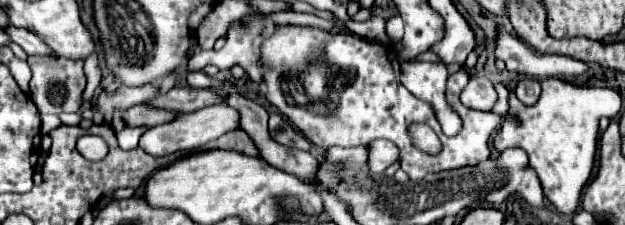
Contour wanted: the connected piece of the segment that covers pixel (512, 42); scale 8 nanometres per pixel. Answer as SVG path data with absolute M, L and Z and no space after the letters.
M498 25L496 57L506 63L506 69L524 77L544 79L570 75L570 57L566 55L538 55L520 39L512 37L502 25Z

